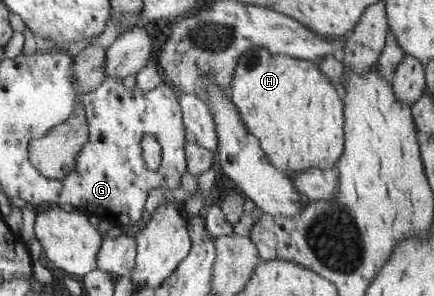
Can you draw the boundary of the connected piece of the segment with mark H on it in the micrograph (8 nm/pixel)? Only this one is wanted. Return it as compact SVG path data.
M255 46L239 58L231 95L245 125L259 138L270 162L281 172L292 177L293 174L311 168L333 168L339 157L342 157L341 149L345 149L345 135L344 131L341 131L341 123L344 123L341 101L330 77L321 71L319 61L272 54L267 48Z

